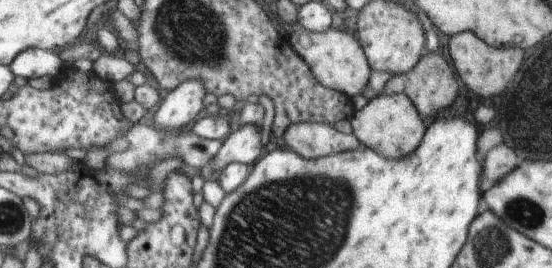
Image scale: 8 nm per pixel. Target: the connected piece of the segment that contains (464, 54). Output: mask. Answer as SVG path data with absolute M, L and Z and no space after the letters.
M467 31L450 37L448 47L456 74L461 77L463 84L471 92L475 92L479 96L499 96L501 94L501 78L503 78L503 92L505 92L513 74L517 74L517 70L523 64L523 58L525 58L523 50L519 50L519 48L501 48L501 50L489 48L475 34Z

